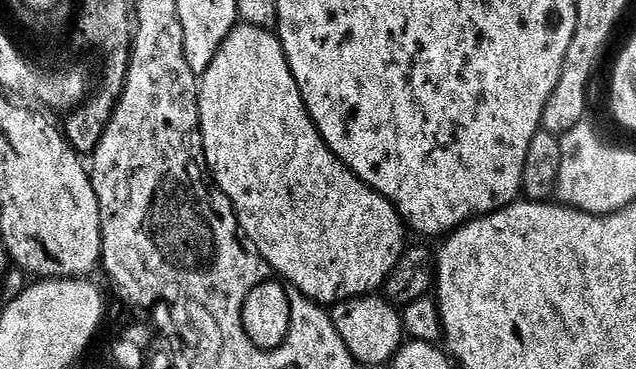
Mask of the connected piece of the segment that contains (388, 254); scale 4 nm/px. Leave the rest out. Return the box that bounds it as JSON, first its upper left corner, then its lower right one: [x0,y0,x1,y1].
[198,23,408,305]

